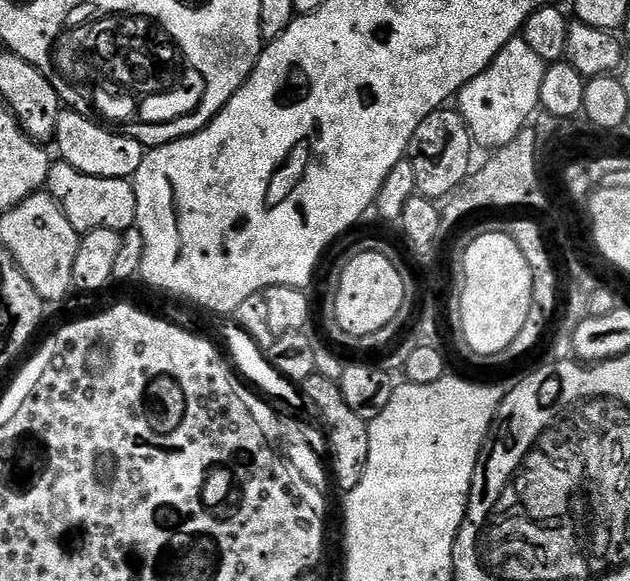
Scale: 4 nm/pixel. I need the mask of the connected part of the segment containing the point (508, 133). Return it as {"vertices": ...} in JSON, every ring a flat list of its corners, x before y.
{"vertices":[[522,38,511,40,493,58,493,62,477,78,459,89,457,110,471,131,472,141,486,150,504,148,536,115,541,98,541,78,547,64]]}

